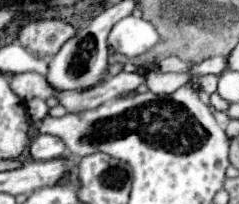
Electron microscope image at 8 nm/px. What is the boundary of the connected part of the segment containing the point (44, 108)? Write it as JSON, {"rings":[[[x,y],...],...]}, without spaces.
{"rings":[[[30,99],[30,101],[26,101],[26,107],[28,107],[28,117],[32,121],[44,119],[48,115],[48,105],[44,99]]]}

